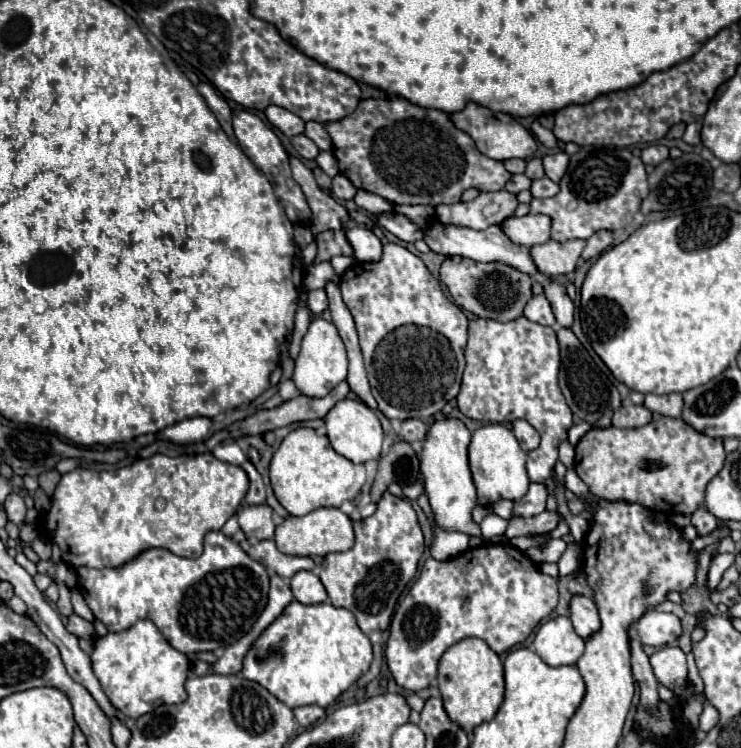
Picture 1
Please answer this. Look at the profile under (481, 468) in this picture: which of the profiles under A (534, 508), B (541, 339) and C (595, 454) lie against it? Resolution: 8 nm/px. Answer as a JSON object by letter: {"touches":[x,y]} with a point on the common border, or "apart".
{"A":{"touches":[525,494]},"B":{"touches":[526,467]},"C":"apart"}

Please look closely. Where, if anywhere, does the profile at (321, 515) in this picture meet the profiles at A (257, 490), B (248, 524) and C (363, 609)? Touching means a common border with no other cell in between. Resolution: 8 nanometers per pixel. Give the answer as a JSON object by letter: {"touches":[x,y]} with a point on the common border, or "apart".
{"A":"apart","B":{"touches":[274,530]},"C":{"touches":[345,550]}}

